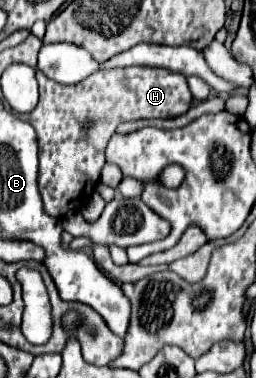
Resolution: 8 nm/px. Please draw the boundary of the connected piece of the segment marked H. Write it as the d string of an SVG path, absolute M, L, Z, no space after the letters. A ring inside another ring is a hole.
M155 67L95 71L77 85L61 85L45 77L41 71L37 71L36 78L39 85L38 104L33 113L29 113L29 119L21 113L17 113L17 117L29 121L37 131L38 188L43 197L45 213L57 219L69 211L81 211L91 199L99 173L105 165L105 147L119 123L179 117L189 111L193 101L183 75ZM43 97L47 97L47 101L43 101ZM83 121L93 121L95 127L83 129Z

